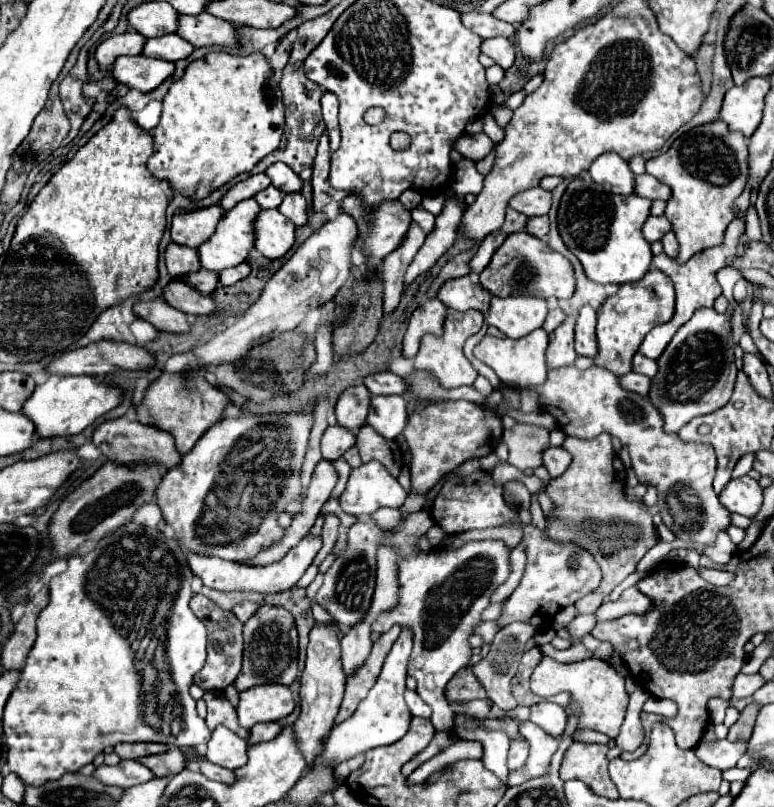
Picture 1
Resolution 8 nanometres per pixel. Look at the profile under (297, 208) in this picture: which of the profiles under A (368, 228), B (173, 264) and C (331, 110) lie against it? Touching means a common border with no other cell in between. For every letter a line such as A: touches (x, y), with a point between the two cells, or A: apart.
A: apart
B: apart
C: apart

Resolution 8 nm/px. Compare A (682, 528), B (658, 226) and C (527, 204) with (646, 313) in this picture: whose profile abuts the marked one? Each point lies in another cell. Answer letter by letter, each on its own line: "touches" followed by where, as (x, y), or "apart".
A: touches (606, 369)
B: apart
C: apart

